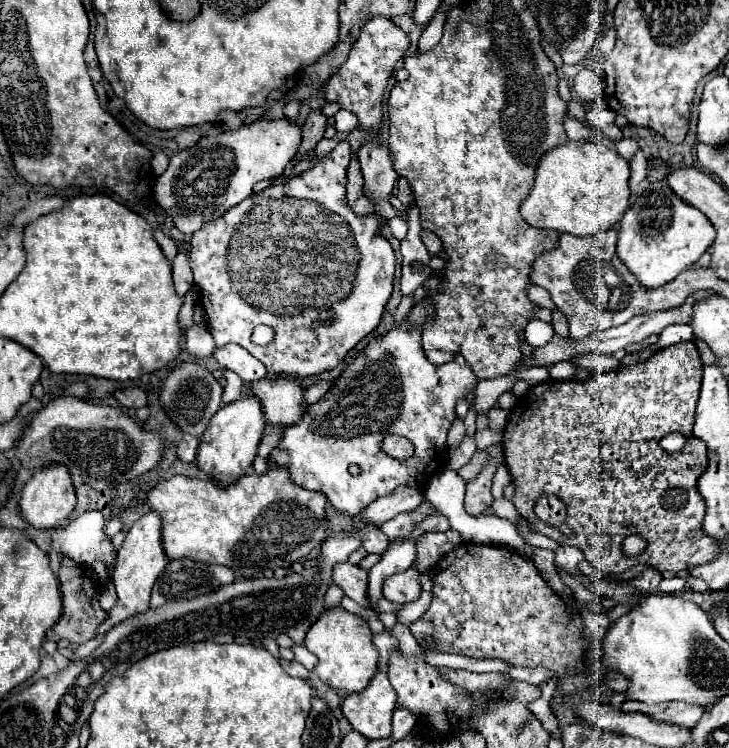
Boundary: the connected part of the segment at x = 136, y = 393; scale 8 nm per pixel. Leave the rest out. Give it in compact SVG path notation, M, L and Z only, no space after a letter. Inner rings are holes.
M129 386L129 388L119 388L115 390L115 398L121 406L127 406L127 408L141 408L147 404L147 396L141 388L137 386Z

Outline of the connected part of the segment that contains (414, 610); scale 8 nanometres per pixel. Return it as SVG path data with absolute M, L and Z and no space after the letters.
M423 594L419 600L405 604L401 610L397 610L397 620L401 624L405 624L405 626L413 624L413 620L417 620L425 612L425 608L429 606L429 602L431 602L431 594Z

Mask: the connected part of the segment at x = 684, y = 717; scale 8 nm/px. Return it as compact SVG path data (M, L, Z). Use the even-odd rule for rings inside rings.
M627 700L621 706L621 710L623 712L641 712L641 714L651 716L657 722L677 724L681 728L693 728L705 712L703 706L689 706L683 702L663 702L657 706L647 706L647 704L641 704L637 700Z

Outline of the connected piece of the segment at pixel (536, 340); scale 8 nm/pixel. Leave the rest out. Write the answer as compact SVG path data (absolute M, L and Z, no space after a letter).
M529 320L529 324L525 326L525 338L533 348L545 346L551 338L555 336L555 332L545 332L545 322L541 320Z

